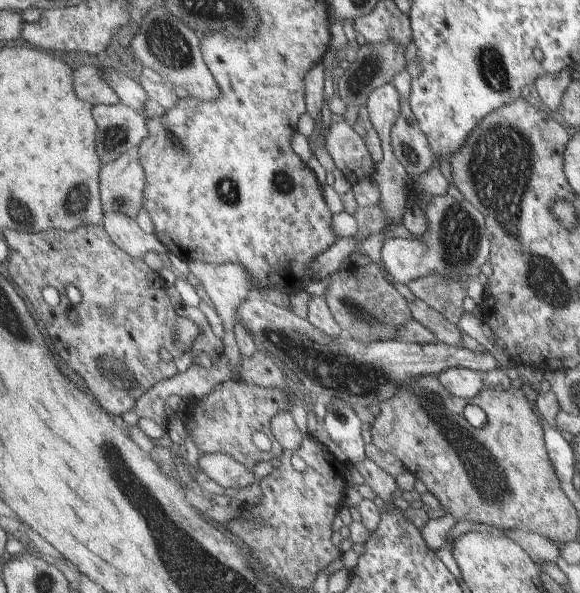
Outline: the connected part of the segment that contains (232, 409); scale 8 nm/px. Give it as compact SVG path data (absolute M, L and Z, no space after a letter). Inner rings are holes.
M224 377L221 383L210 388L203 399L187 401L183 410L187 419L186 436L193 441L200 454L225 454L250 469L256 463L269 462L283 453L270 432L270 421L279 412L289 414L291 409L290 395L285 390L276 387L264 388L241 379ZM255 433L263 433L269 439L270 451L259 451L253 441Z

